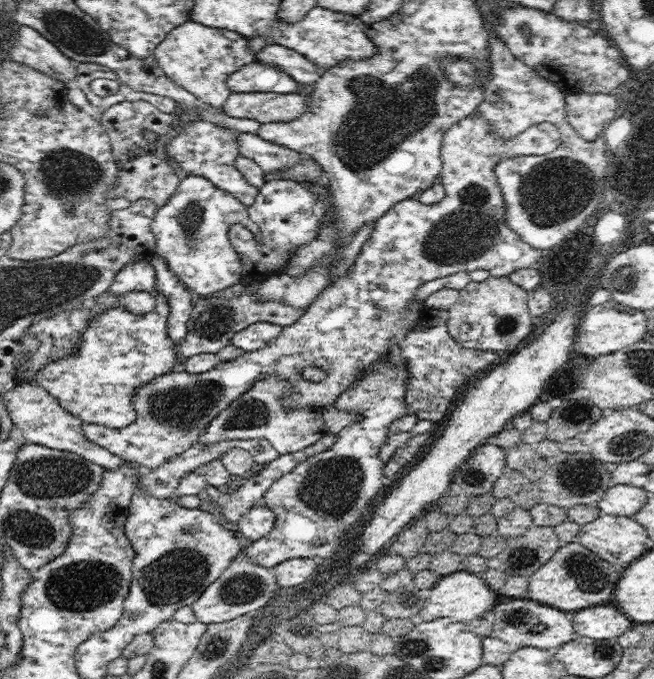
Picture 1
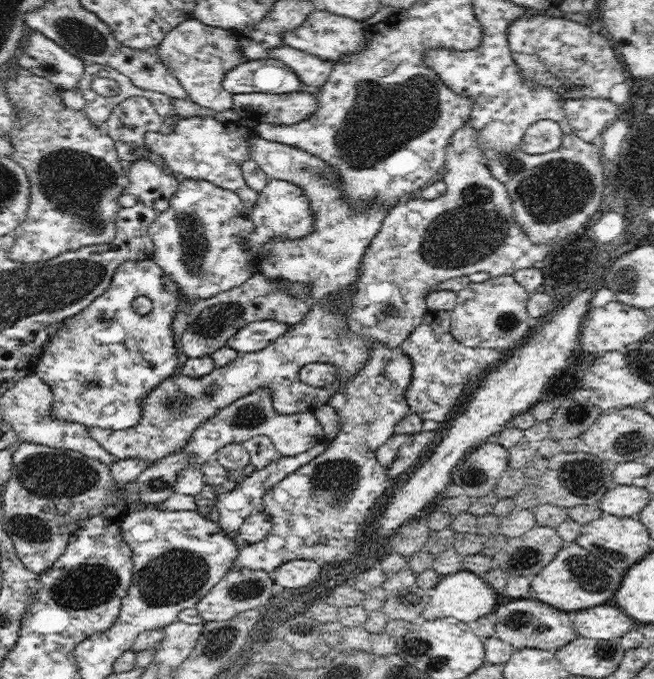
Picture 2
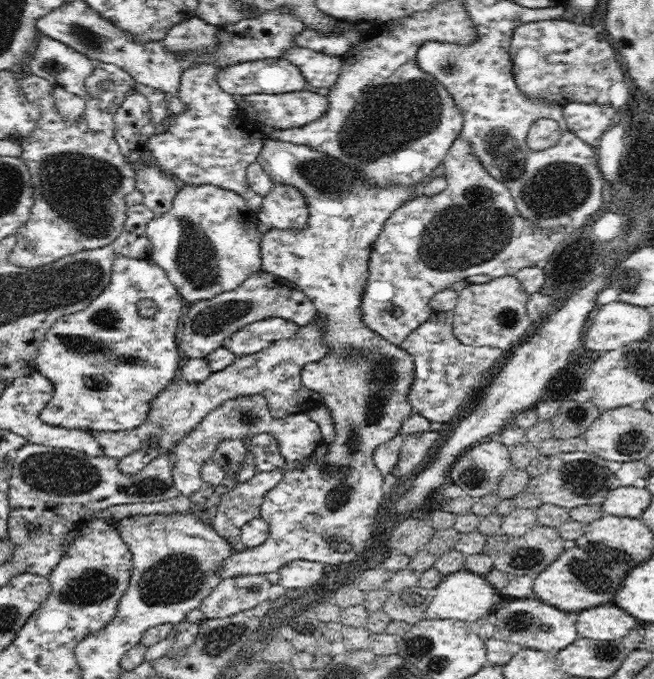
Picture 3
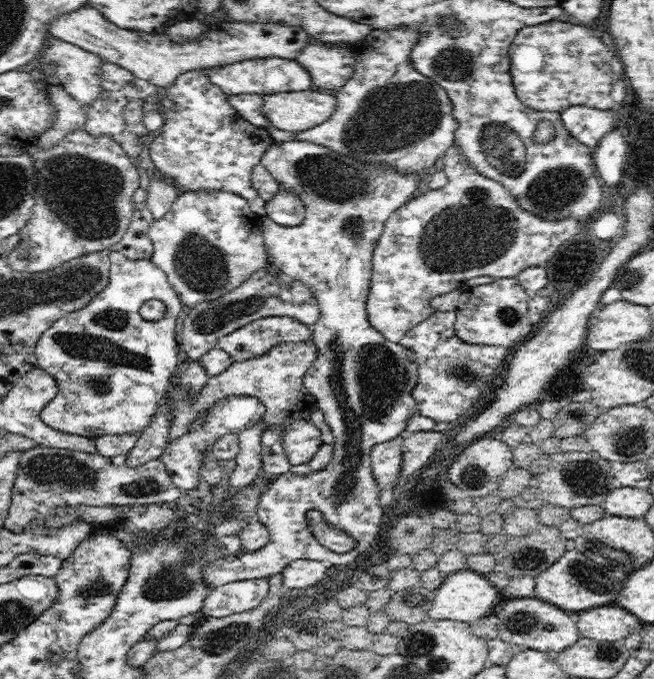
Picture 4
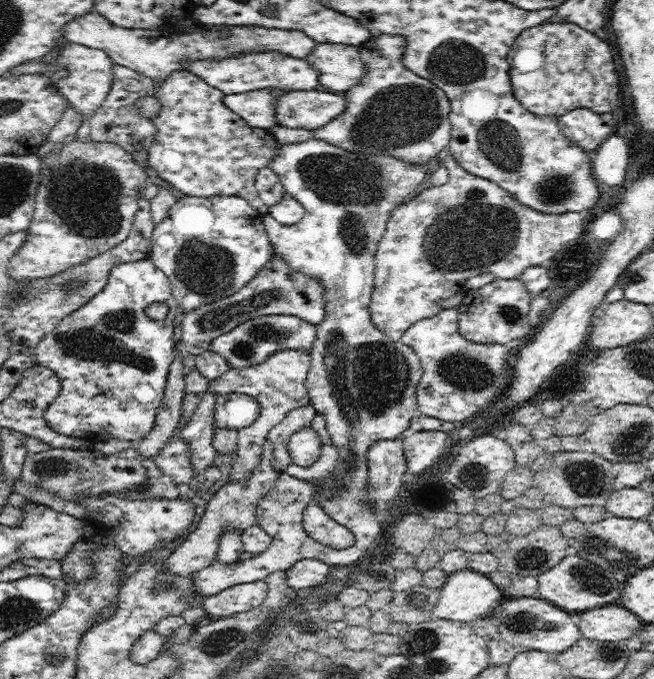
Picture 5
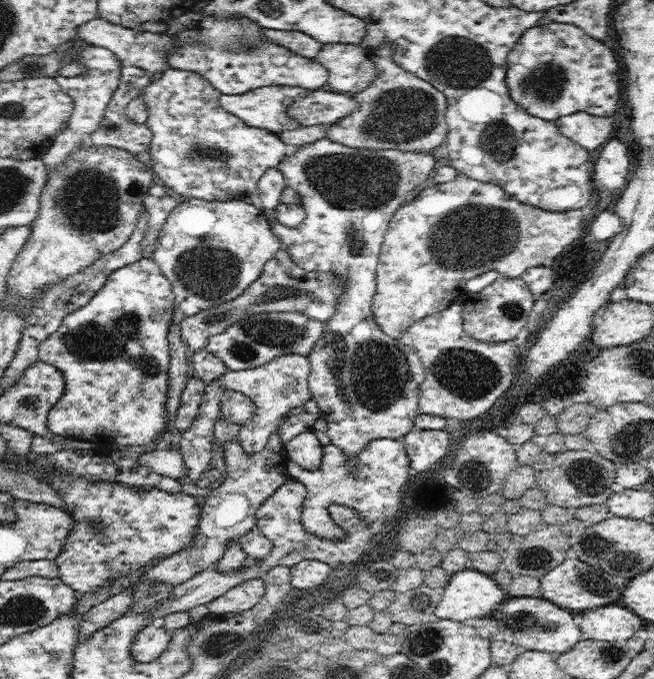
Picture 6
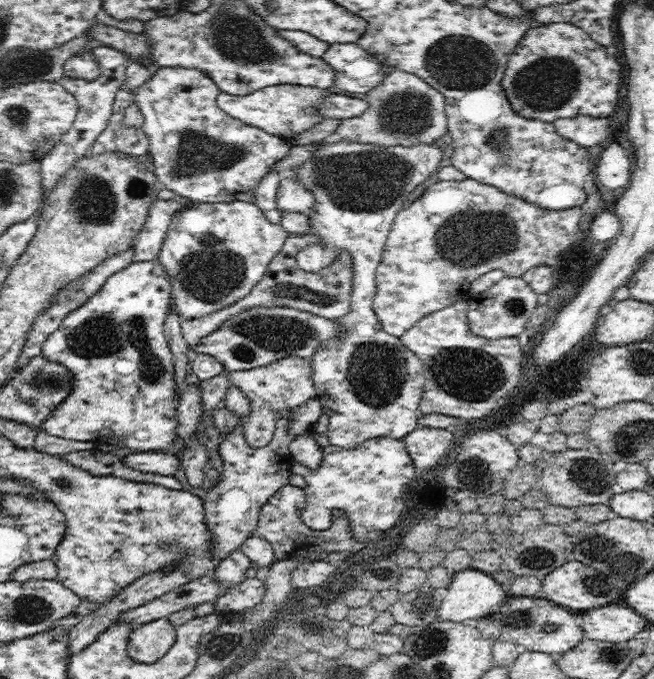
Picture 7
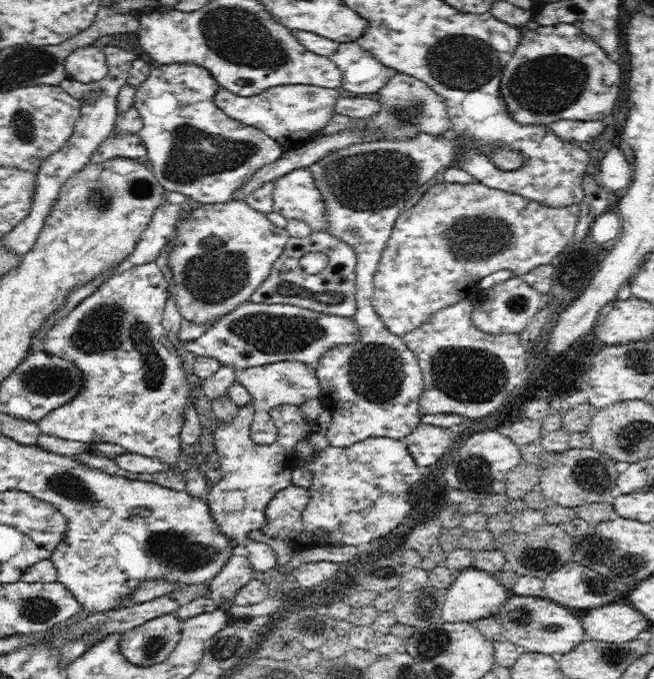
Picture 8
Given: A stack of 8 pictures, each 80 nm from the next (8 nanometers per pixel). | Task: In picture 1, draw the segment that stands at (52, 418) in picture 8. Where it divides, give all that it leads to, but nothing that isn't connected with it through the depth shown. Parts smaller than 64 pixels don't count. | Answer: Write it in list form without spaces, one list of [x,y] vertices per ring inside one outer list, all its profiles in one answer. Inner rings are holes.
[[[150,261],[129,262],[118,272],[113,284],[108,287],[108,291],[117,296],[134,290],[155,294],[156,304],[152,312],[146,315],[135,315],[118,305],[114,309],[102,309],[89,320],[85,331],[81,334],[81,343],[75,351],[64,358],[46,363],[46,366],[37,372],[40,386],[58,401],[63,410],[78,417],[82,422],[120,429],[133,424],[137,418],[132,406],[136,390],[144,384],[150,384],[156,376],[172,371],[172,366],[176,362],[177,348],[174,346],[174,341],[168,337],[168,327],[166,327],[170,304],[168,299],[156,289],[156,272]]]

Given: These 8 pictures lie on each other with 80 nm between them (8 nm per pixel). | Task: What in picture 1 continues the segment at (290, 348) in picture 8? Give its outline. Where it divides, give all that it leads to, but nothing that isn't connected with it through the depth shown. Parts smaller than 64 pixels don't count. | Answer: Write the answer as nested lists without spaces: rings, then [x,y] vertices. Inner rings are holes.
[[[267,322],[252,323],[237,332],[231,338],[231,343],[245,352],[257,351],[272,342],[281,333],[282,329],[283,327],[278,324]]]

